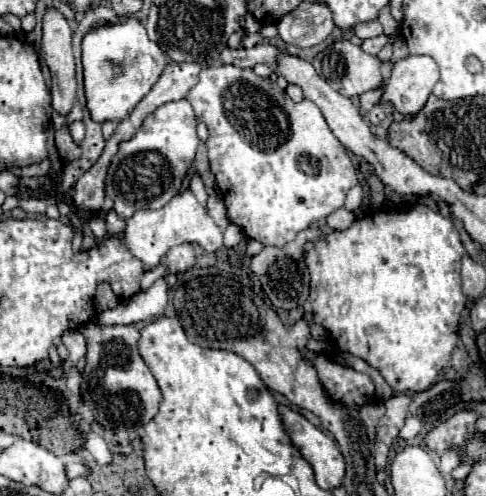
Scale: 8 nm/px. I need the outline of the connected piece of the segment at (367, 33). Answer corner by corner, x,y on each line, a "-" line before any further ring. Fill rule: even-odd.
375,20
375,22
363,22
363,24
355,24
353,26
353,32
359,36
359,38
375,38
379,34
383,34
383,28
381,24

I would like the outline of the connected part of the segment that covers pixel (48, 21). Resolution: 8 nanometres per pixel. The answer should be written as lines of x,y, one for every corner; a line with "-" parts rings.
49,8
43,18
41,58
45,60
51,72
53,108
59,114
69,114
77,92
71,36
73,36
73,30
69,22
63,18
63,14
57,12
55,8

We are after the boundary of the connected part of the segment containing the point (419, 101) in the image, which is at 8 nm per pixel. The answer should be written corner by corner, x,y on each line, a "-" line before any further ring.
407,56
407,58
395,62
389,80
381,84
383,94
381,94
379,102
389,102
393,106
393,110
403,116
413,116
413,114
421,112
421,108
425,106
435,82
437,82
437,76
439,76
439,68
431,56

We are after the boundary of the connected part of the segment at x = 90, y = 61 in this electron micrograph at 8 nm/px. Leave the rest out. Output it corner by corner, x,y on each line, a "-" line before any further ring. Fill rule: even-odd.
127,18
123,24
107,24
89,32
83,38
83,74
91,118
95,122
125,120
135,104
153,88
165,66
167,56
147,38
145,26
135,18

